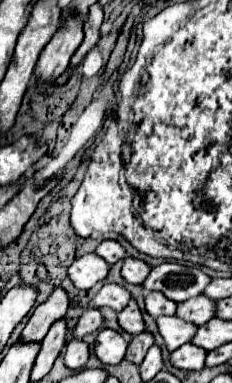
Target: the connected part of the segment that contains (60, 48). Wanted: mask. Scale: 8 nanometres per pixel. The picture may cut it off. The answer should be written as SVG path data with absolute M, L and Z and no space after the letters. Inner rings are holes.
M69 17L63 27L55 33L55 37L47 43L43 53L39 55L35 77L43 83L53 83L69 65L71 55L83 41L83 23L79 17Z

